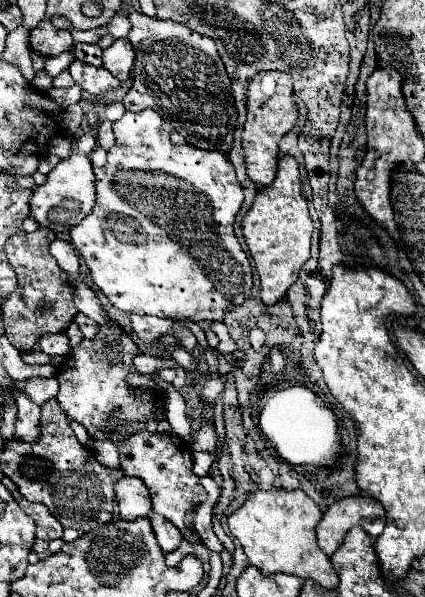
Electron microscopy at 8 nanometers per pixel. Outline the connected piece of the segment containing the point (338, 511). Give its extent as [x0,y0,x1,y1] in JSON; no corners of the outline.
[317,497,385,555]

